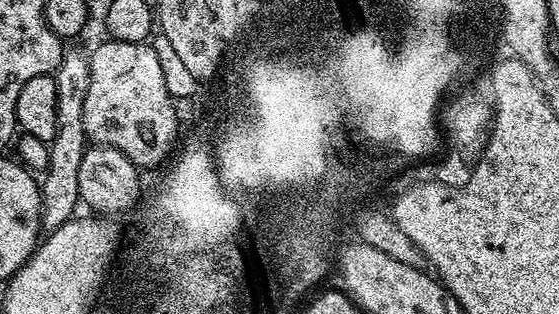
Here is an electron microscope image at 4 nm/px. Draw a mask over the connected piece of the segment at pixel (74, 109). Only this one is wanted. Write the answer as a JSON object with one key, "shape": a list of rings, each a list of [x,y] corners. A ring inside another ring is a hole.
{"shape":[[[72,51],[65,52],[54,76],[58,91],[58,131],[50,142],[48,167],[43,171],[40,181],[42,225],[48,231],[71,221],[77,212],[76,205],[81,204],[78,191],[78,169],[86,150],[82,107],[86,107],[86,91],[90,91],[88,57],[84,55],[79,57]]]}

